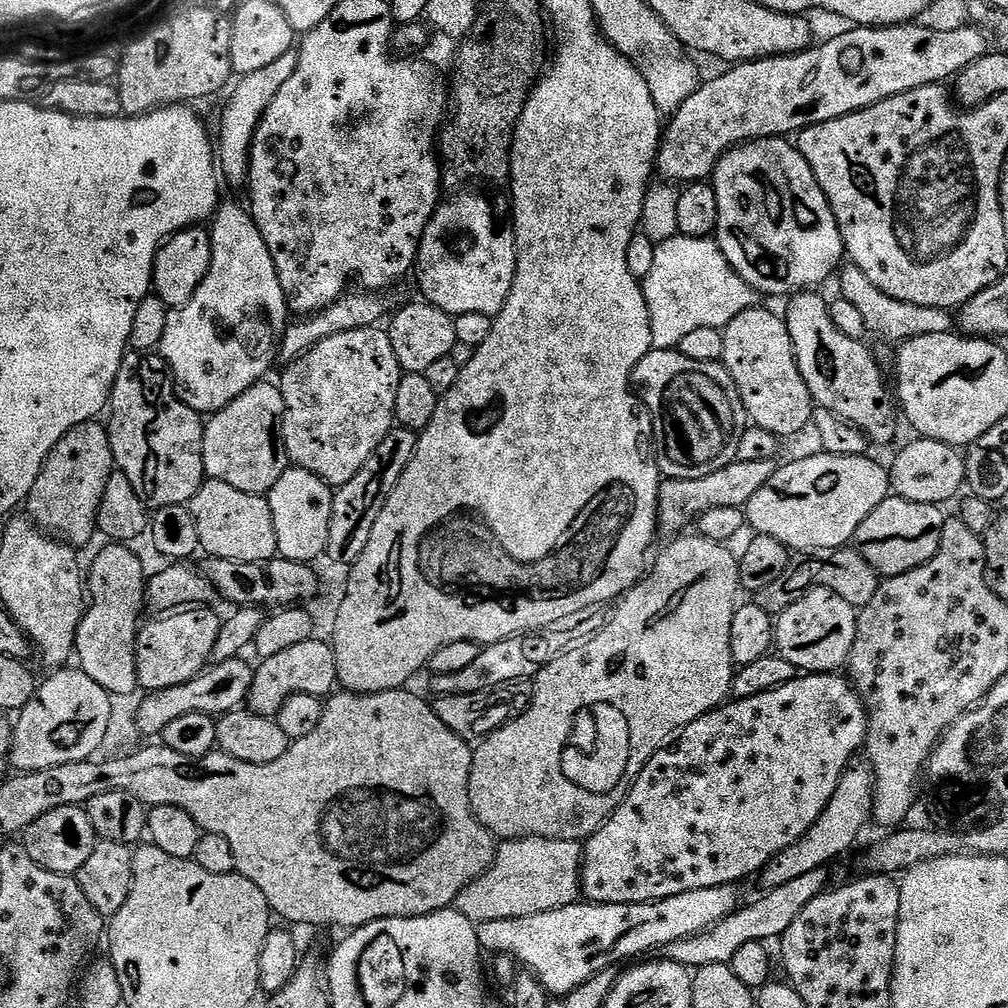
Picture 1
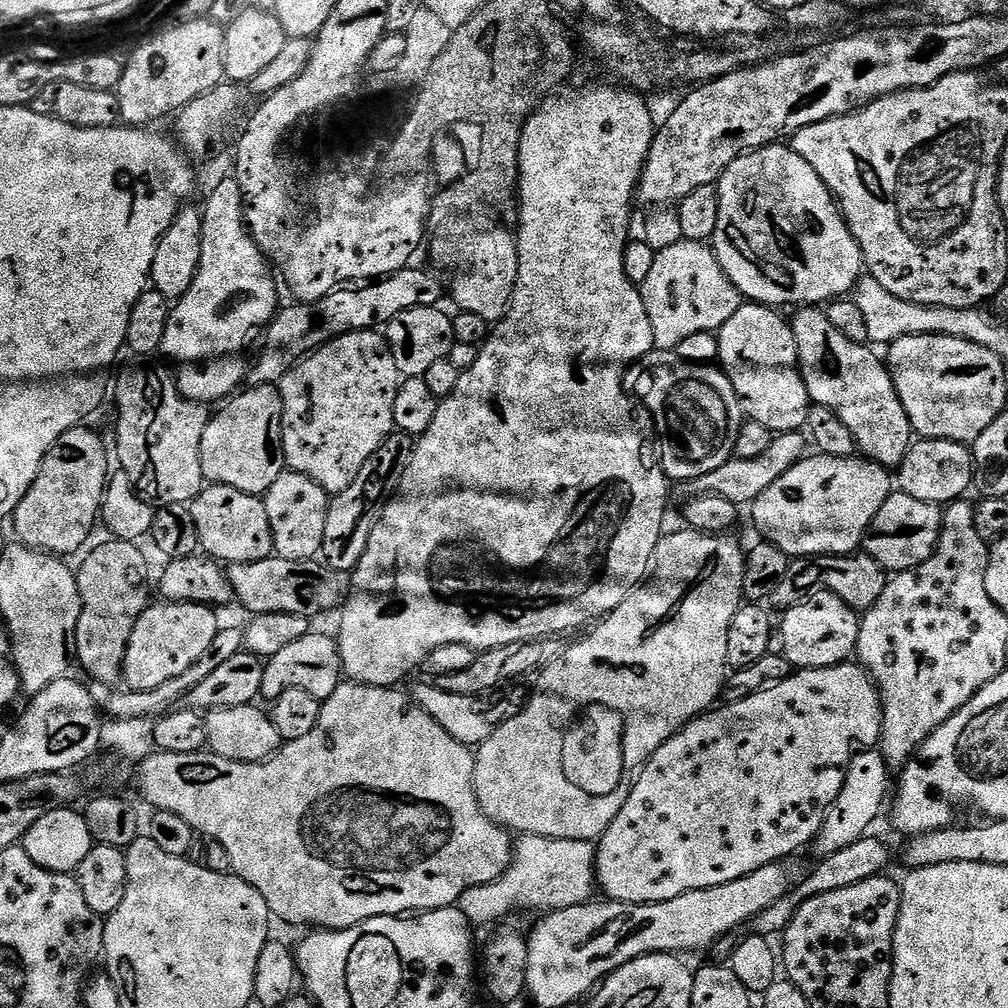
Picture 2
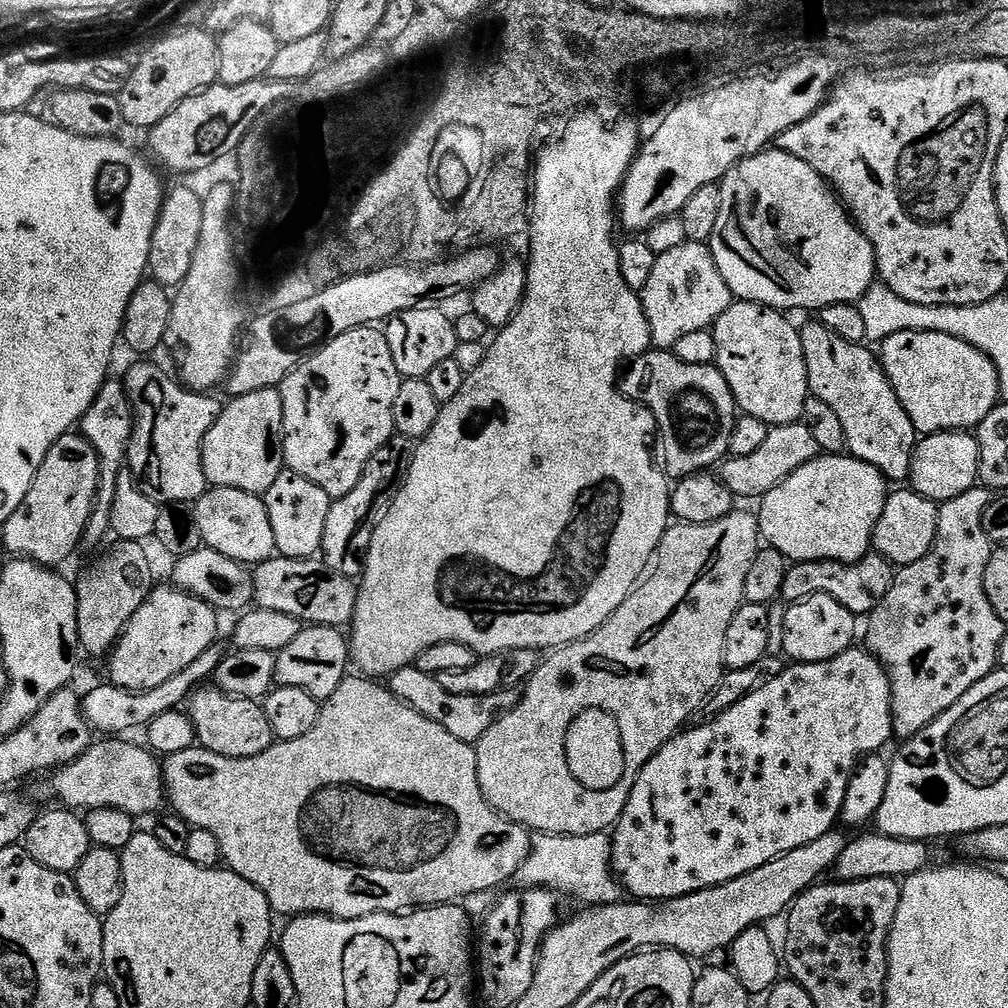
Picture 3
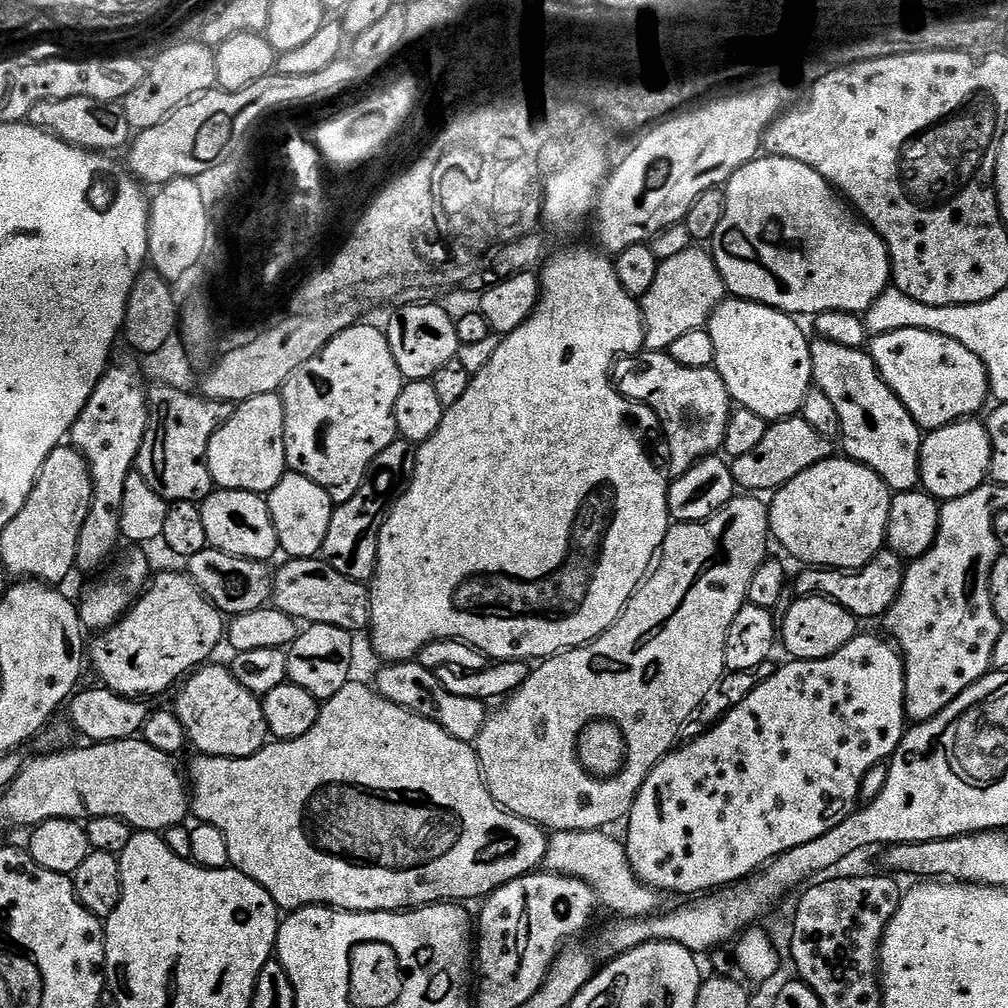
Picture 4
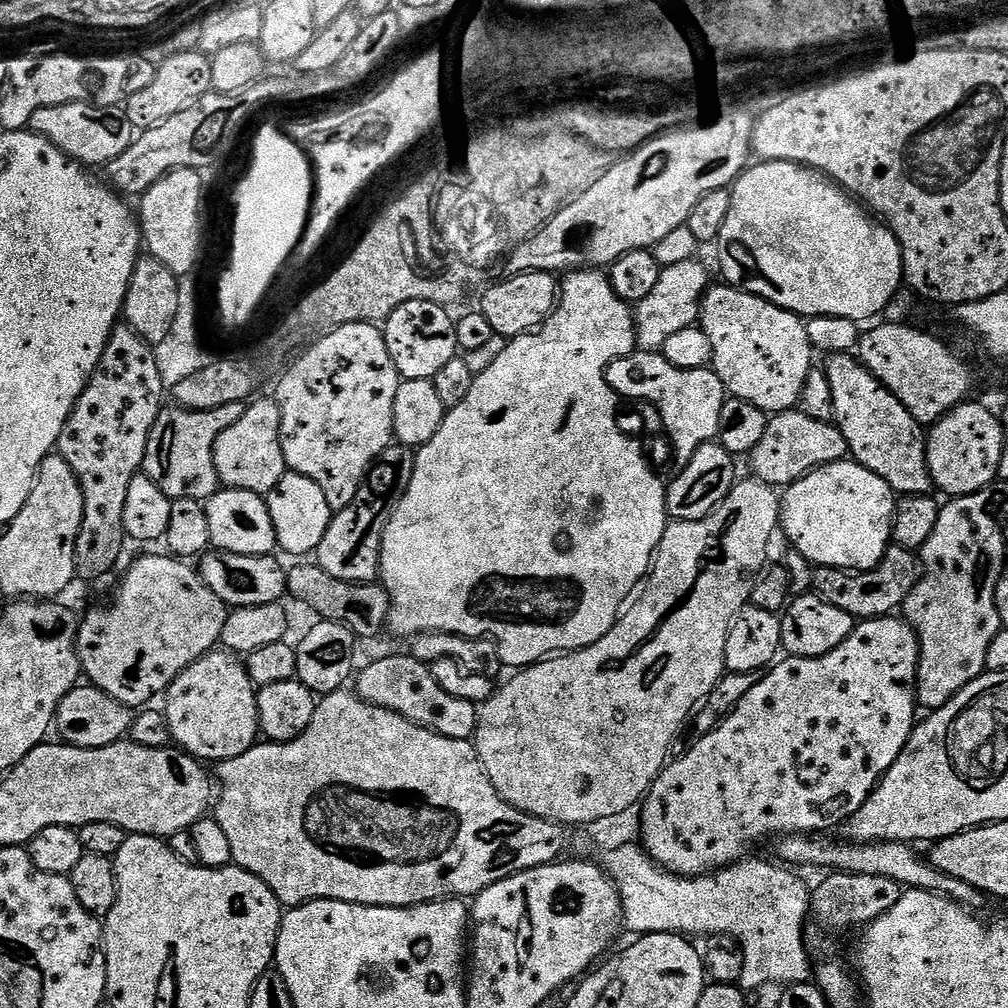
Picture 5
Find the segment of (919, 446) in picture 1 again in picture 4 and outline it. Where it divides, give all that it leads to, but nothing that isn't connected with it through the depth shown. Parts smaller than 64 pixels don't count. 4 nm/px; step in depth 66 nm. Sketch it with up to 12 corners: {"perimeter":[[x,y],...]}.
{"perimeter":[[987,423],[931,429],[920,445],[920,483],[938,502],[990,476]]}

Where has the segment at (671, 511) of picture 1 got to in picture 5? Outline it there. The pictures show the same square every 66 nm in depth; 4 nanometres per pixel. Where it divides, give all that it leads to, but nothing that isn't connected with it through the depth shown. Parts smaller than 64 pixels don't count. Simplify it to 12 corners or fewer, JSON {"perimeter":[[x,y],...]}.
{"perimeter":[[778,412],[751,475],[783,490],[848,455],[835,423]]}

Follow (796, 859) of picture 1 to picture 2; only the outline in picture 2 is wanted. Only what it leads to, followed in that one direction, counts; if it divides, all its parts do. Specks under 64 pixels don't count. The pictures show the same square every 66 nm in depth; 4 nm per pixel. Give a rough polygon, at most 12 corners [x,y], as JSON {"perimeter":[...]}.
{"perimeter":[[878,750],[856,752],[816,835],[817,857],[873,831],[890,796]]}

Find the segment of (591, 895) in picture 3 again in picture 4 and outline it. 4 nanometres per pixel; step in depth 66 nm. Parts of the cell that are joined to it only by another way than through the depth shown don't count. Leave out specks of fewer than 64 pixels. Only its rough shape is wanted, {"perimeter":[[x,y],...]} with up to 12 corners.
{"perimeter":[[552,832],[543,867],[586,882],[617,917],[657,915],[619,839]]}

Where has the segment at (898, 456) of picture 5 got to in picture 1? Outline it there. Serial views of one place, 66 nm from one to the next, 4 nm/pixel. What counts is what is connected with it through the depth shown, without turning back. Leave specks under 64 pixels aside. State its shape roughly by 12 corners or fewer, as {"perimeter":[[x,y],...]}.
{"perimeter":[[798,292],[783,313],[819,407],[873,445],[896,436],[898,404],[864,340],[829,301]]}

